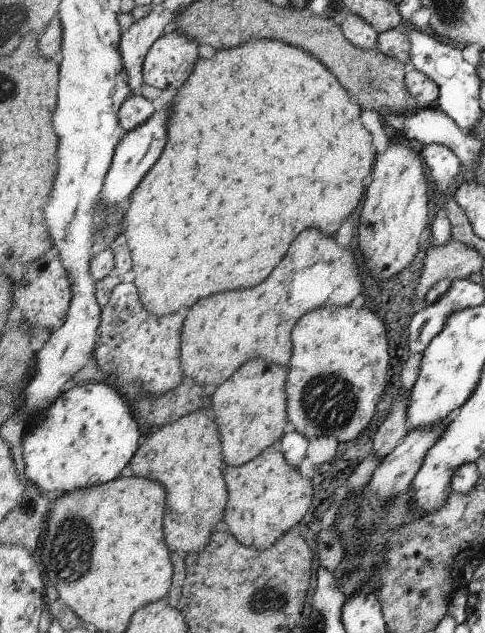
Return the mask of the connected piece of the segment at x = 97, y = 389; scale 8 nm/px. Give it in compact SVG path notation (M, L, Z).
M91 381L87 385L79 386L72 385L57 404L37 415L29 433L22 435L25 441L23 455L26 476L30 483L43 490L70 494L81 488L102 486L103 483L118 480L142 447L141 420L134 403L122 395L121 388L107 381Z

